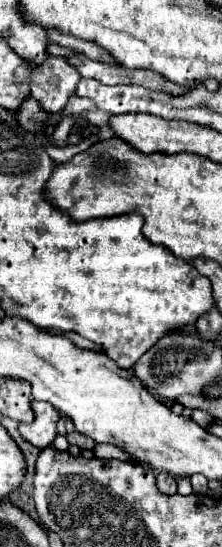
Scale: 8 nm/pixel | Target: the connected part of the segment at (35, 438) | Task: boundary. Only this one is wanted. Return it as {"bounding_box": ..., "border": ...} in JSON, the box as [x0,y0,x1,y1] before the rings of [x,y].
{"bounding_box":[20,400,60,448],"border":[[[36,400],[32,402],[32,408],[36,418],[32,424],[20,424],[20,436],[36,448],[46,448],[58,436],[56,426],[60,420],[60,412],[54,406]]]}

